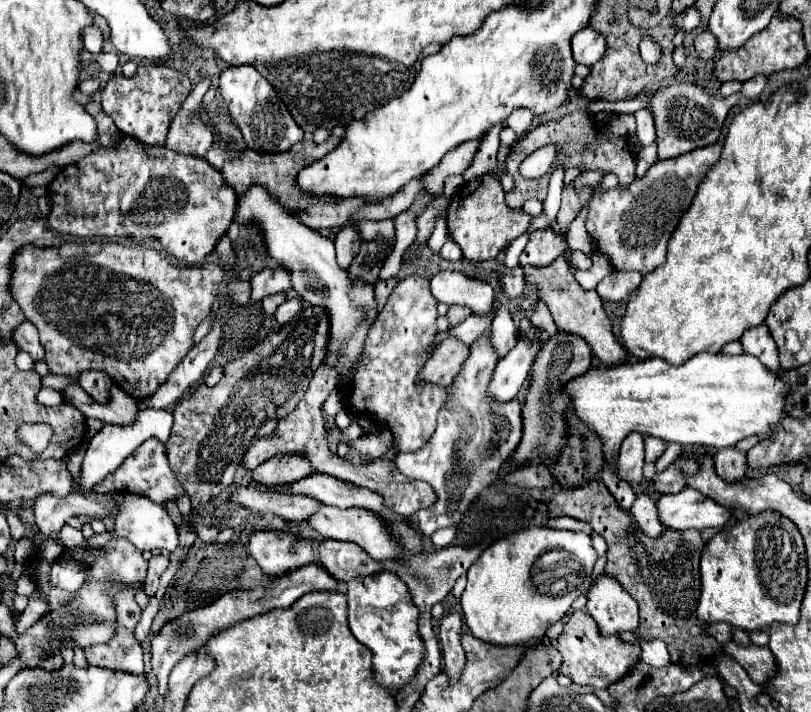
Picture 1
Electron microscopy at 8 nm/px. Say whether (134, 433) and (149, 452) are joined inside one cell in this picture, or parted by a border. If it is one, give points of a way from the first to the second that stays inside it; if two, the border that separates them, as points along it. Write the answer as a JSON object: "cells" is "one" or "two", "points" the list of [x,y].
{"cells":"two","points":[[92,493],[93,487],[102,483],[110,473],[116,471],[139,446],[142,446],[142,443],[146,442],[146,439],[158,438],[165,444]]}

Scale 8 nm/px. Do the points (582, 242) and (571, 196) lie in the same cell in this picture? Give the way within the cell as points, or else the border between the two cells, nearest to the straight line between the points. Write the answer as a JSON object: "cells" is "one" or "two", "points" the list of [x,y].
{"cells":"two","points":[[564,235],[569,231],[570,225],[578,217],[582,209],[584,209],[584,207],[588,205]]}

